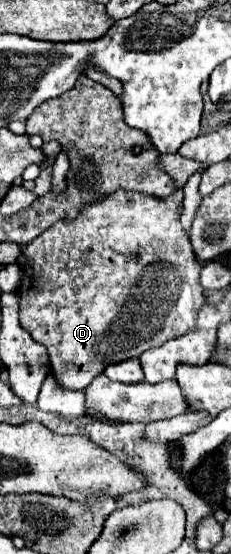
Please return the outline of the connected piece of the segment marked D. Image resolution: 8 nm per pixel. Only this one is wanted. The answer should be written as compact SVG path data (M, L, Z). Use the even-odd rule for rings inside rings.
M117 191L113 195L109 195L107 199L103 199L101 203L93 203L91 207L87 207L77 219L73 221L57 221L55 225L51 225L47 231L43 231L37 239L33 239L29 245L25 245L25 257L29 259L27 265L21 267L23 275L21 275L21 283L17 289L19 295L19 325L29 331L29 335L45 345L47 353L49 353L49 361L51 361L51 371L55 371L57 381L67 387L67 389L85 389L95 375L103 373L103 369L109 363L117 363L117 361L125 361L125 359L133 359L139 357L143 351L153 349L165 341L169 341L169 337L181 337L185 333L189 333L189 329L193 329L195 321L197 321L197 309L201 309L201 305L205 305L205 295L203 289L199 285L199 263L195 261L195 253L191 247L189 237L185 235L181 223L179 223L179 213L177 207L181 203L183 193L175 193L167 199L155 199L149 197L145 193L135 193L135 191Z

